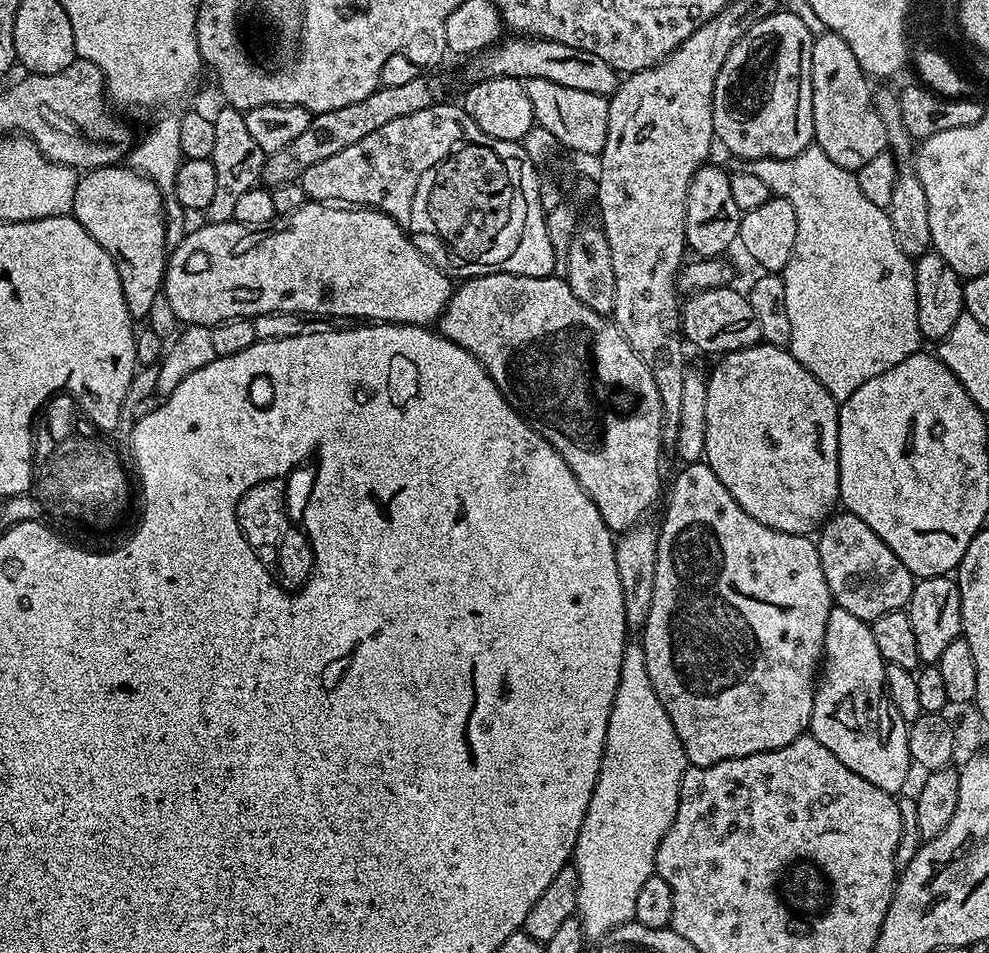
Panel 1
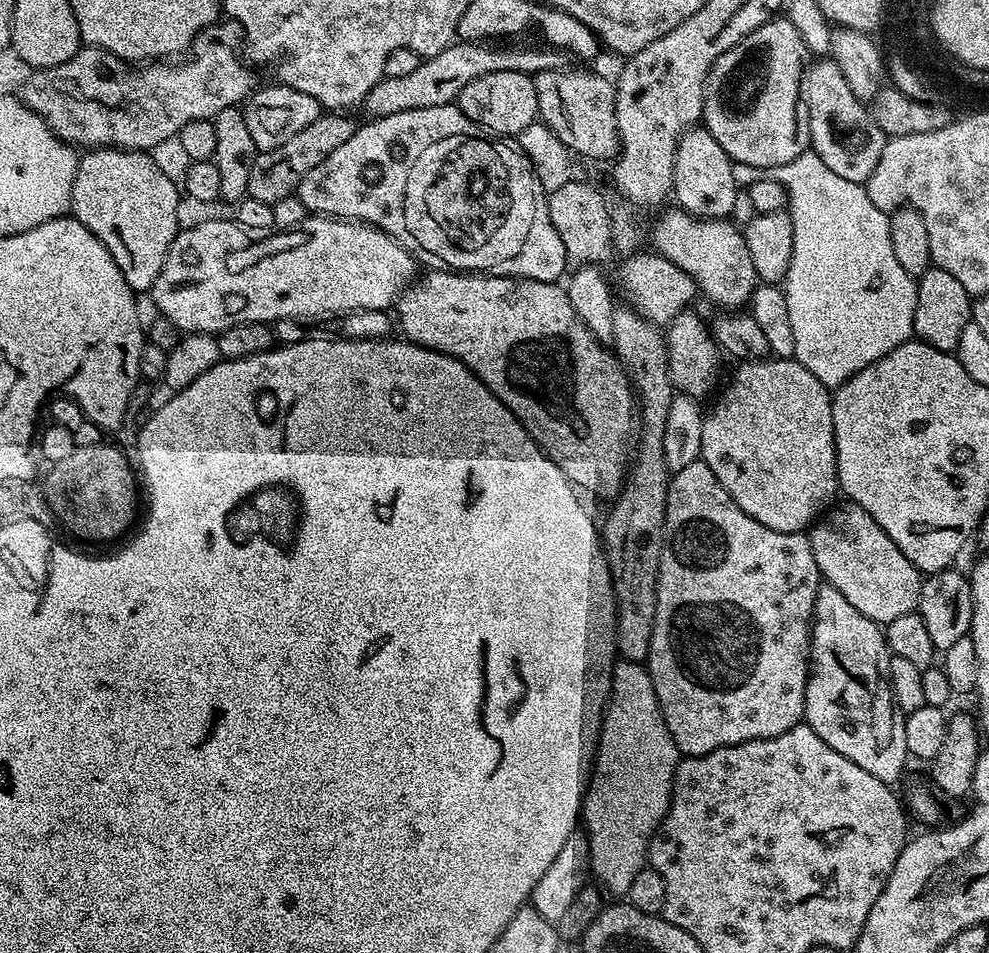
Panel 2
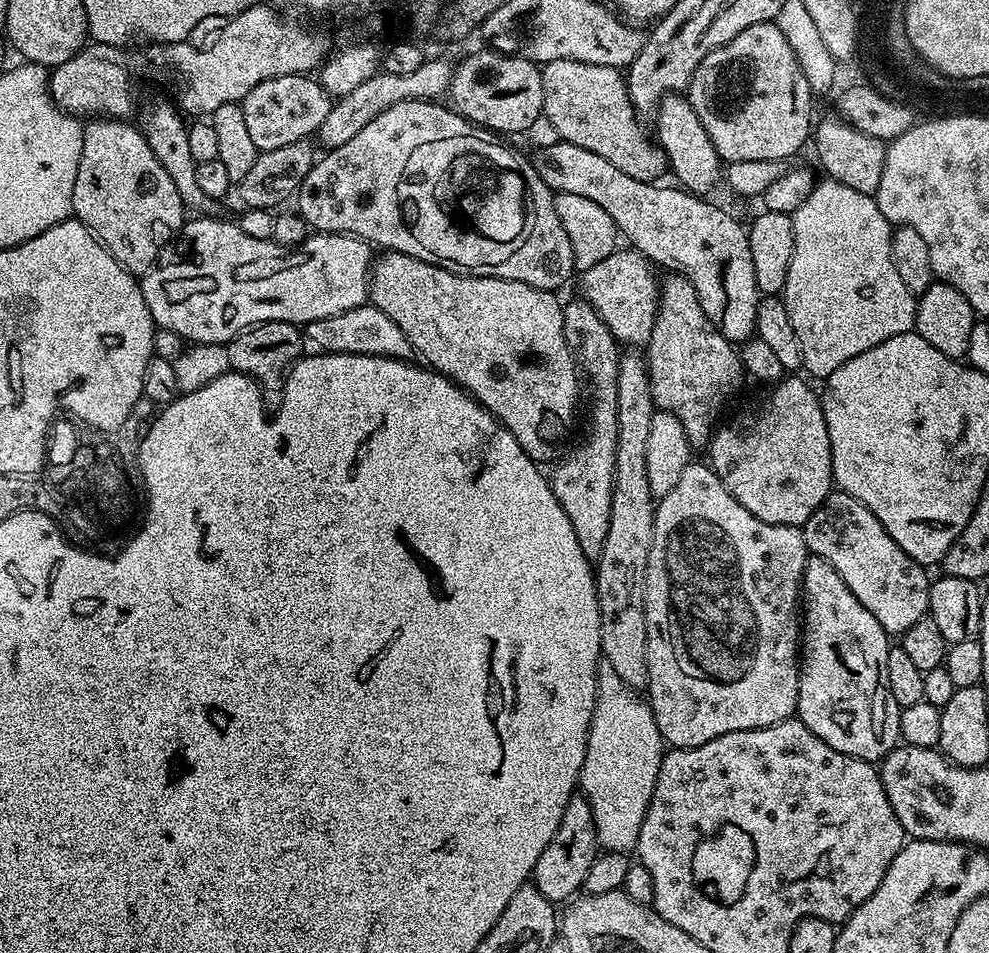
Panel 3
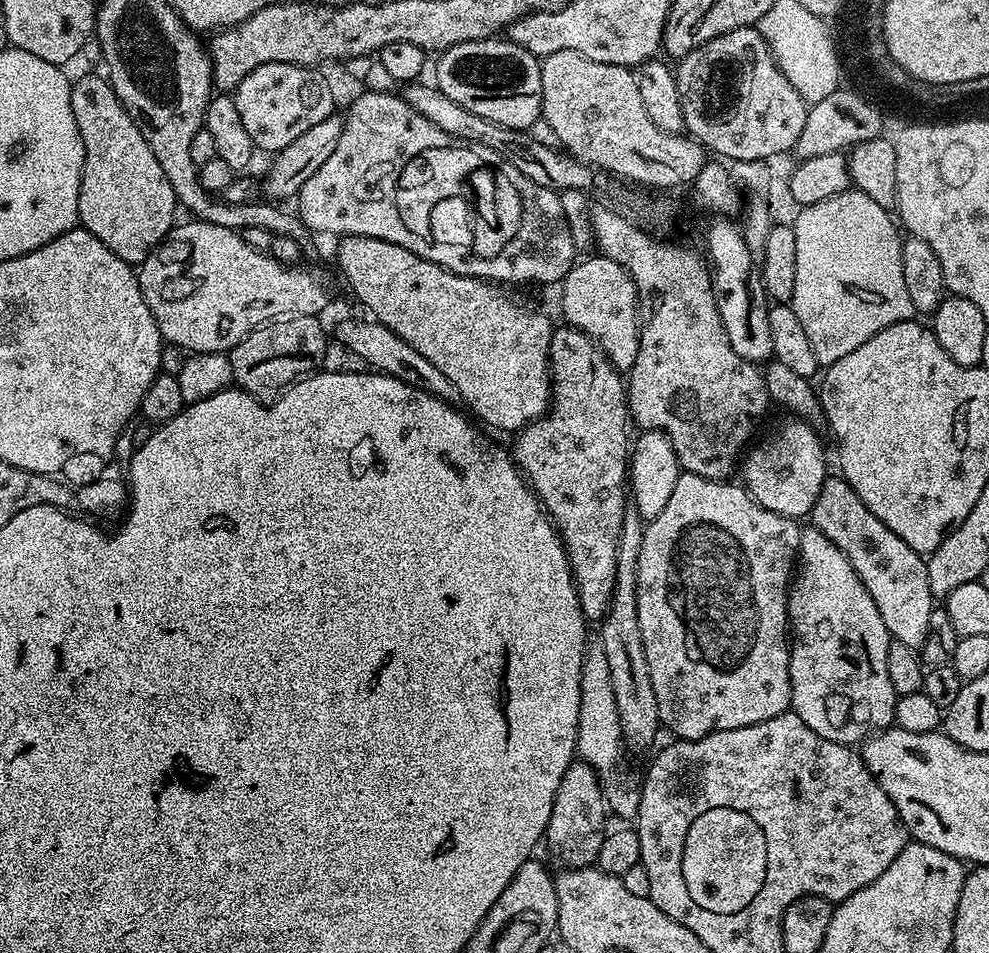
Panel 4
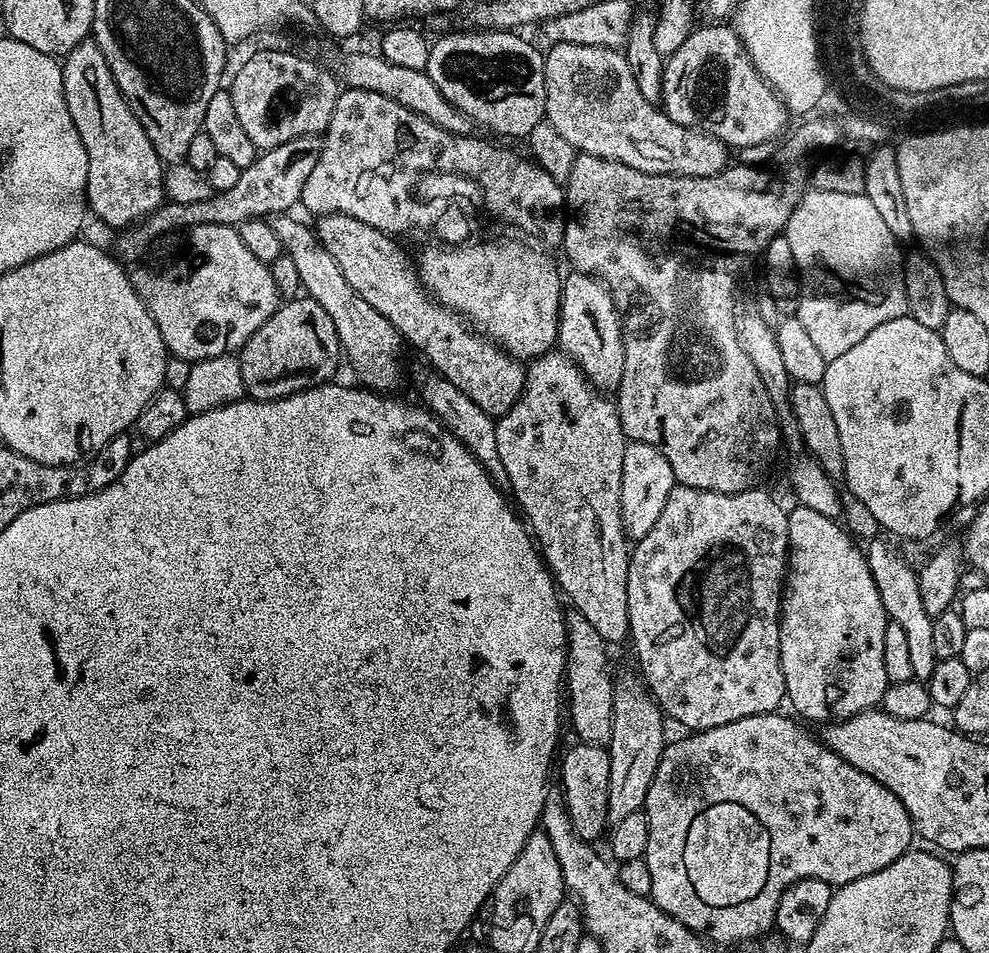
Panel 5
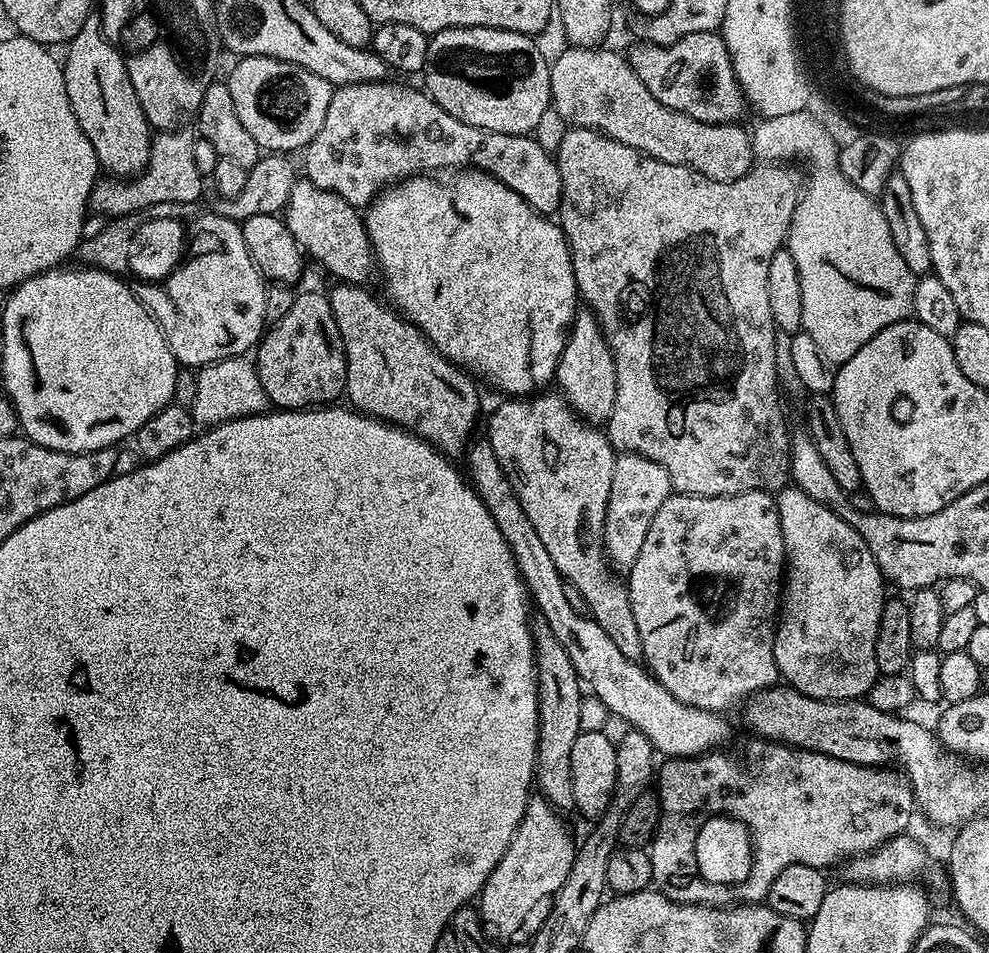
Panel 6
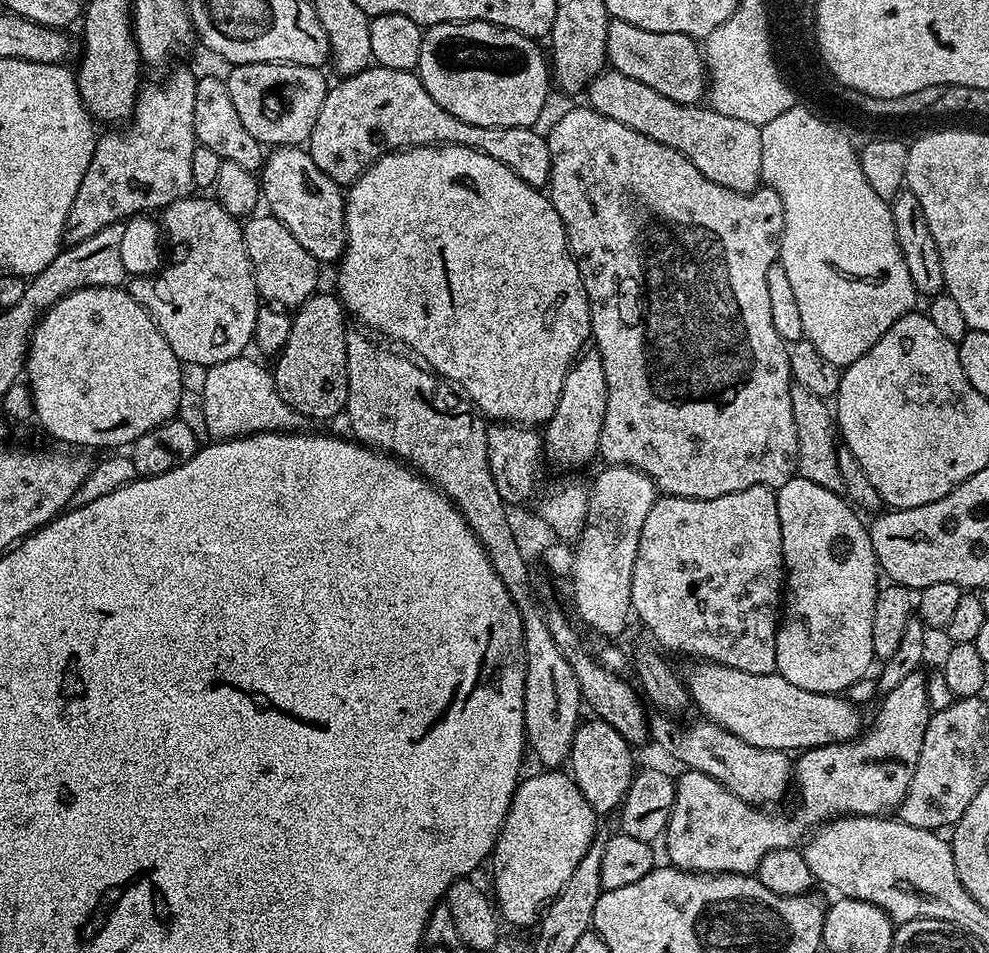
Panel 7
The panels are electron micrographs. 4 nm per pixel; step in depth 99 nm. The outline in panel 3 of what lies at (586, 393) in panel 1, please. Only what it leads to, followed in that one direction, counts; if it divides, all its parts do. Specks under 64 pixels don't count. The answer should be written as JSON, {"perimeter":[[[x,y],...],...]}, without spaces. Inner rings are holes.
{"perimeter":[[[385,251],[381,256],[384,257],[381,260],[379,257],[370,269],[368,300],[374,306],[378,306],[378,310],[382,310],[382,314],[388,315],[402,329],[402,334],[406,334],[406,338],[410,338],[413,349],[418,353],[418,356],[421,356],[419,359],[425,365],[431,366],[435,371],[447,376],[449,380],[453,380],[464,391],[469,392],[489,414],[495,417],[496,420],[499,420],[504,427],[512,431],[514,438],[518,438],[522,450],[526,450],[529,458],[537,462],[545,462],[544,460],[555,462],[561,459],[569,447],[568,439],[571,438],[572,427],[576,424],[576,407],[580,404],[582,372],[578,367],[576,354],[566,342],[562,332],[562,314],[564,309],[562,307],[562,300],[556,297],[559,295],[555,291],[535,288],[526,282],[518,282],[517,280],[494,278],[493,276],[469,276],[463,272],[452,272],[449,268],[440,268],[436,264],[422,262],[418,258],[407,256],[401,252]]]}

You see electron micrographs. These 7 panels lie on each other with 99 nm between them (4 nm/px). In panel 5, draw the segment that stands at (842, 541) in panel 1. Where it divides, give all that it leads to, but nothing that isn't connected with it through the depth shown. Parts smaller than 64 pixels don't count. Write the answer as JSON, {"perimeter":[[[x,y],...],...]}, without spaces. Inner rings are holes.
{"perimeter":[[[872,540],[866,544],[866,555],[870,574],[878,586],[878,594],[882,598],[882,606],[888,612],[891,623],[902,626],[906,634],[906,643],[910,645],[910,663],[917,680],[927,681],[934,674],[936,655],[934,654],[934,619],[926,614],[926,606],[922,606],[922,593],[918,590],[918,572],[908,565],[908,560],[892,544],[884,540]]]}

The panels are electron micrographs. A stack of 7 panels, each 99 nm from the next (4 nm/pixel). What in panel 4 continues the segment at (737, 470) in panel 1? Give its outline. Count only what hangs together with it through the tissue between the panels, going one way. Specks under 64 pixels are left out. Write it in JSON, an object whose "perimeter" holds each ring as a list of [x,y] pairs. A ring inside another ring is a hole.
{"perimeter":[[[801,420],[790,422],[747,451],[742,462],[742,472],[744,468],[744,486],[762,507],[796,520],[811,513],[821,493],[821,486],[827,479],[828,470],[817,429]]]}

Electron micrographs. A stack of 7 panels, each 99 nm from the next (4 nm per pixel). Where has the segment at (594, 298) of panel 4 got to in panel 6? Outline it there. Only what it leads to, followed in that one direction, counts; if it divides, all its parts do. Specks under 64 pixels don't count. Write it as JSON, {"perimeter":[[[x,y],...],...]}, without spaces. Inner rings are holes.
{"perimeter":[[[577,311],[572,329],[568,332],[568,341],[560,355],[554,380],[557,385],[560,383],[559,391],[580,419],[593,426],[607,425],[614,410],[614,398],[618,394],[618,374],[604,331],[593,312]]]}

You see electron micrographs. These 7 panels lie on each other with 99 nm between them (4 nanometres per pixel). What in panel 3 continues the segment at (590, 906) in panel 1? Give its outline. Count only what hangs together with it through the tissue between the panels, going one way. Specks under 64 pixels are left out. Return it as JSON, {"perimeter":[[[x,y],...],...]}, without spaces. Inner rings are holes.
{"perimeter":[[[601,663],[596,675],[596,701],[586,758],[578,781],[579,791],[594,814],[596,838],[601,849],[625,854],[635,849],[665,751],[664,735],[658,730],[658,722],[654,722],[647,699],[622,682],[614,666]]]}

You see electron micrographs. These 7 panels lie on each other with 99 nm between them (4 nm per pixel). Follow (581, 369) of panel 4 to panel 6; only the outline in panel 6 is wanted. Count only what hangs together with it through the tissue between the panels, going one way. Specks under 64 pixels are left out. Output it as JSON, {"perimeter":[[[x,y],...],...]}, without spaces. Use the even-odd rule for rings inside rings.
{"perimeter":[[[533,394],[527,398],[508,398],[500,404],[492,412],[492,417],[488,420],[488,432],[486,438],[490,442],[490,446],[494,446],[494,454],[498,457],[498,462],[502,462],[502,470],[506,474],[506,478],[510,478],[510,486],[514,486],[514,494],[518,494],[518,502],[522,502],[522,510],[526,510],[526,514],[530,517],[530,523],[534,525],[534,530],[540,532],[542,542],[546,542],[546,551],[550,553],[550,558],[554,558],[554,566],[558,566],[561,576],[567,583],[574,586],[574,590],[578,590],[578,594],[582,594],[582,598],[588,603],[588,612],[591,619],[598,622],[598,626],[602,626],[602,630],[606,630],[606,634],[610,634],[610,638],[616,645],[618,650],[622,650],[622,654],[626,654],[626,658],[639,661],[643,657],[642,638],[638,635],[638,622],[634,622],[634,610],[630,610],[630,598],[628,597],[628,586],[623,579],[620,580],[611,564],[608,563],[607,555],[604,551],[604,523],[606,522],[606,506],[610,502],[610,482],[614,482],[614,466],[616,465],[617,451],[613,448],[612,443],[608,441],[607,435],[599,427],[593,426],[586,420],[580,419],[576,415],[575,410],[568,405],[568,401],[563,395],[556,396],[540,396],[544,394]]]}

